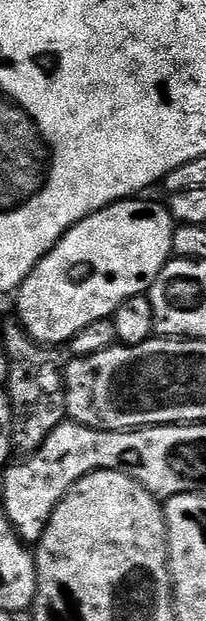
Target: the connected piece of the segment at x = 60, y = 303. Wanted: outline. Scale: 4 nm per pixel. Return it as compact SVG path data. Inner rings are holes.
M146 198L117 200L76 222L60 237L56 246L52 246L49 254L31 270L28 278L24 278L16 293L16 320L34 339L35 344L65 345L77 332L84 330L84 326L111 319L114 311L128 298L149 293L160 270L171 259L172 234L176 225L165 203L153 204L150 200L142 199Z

